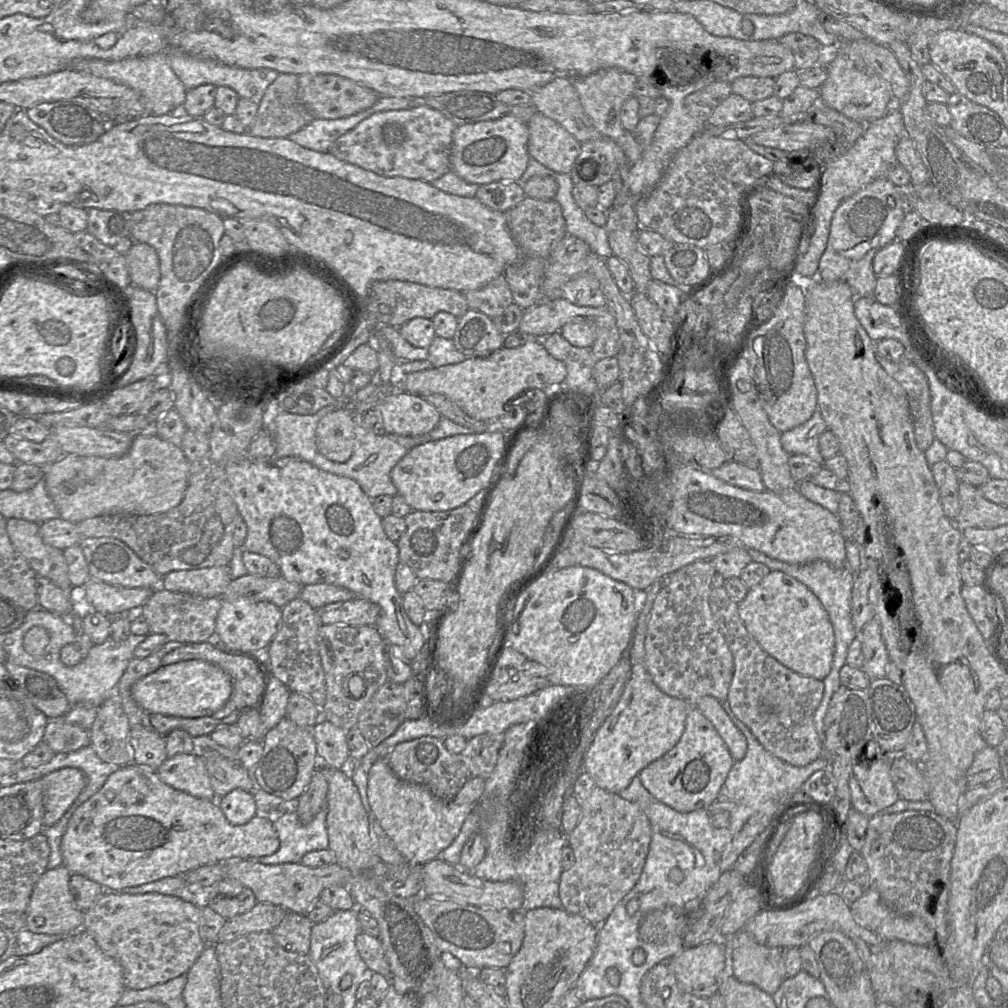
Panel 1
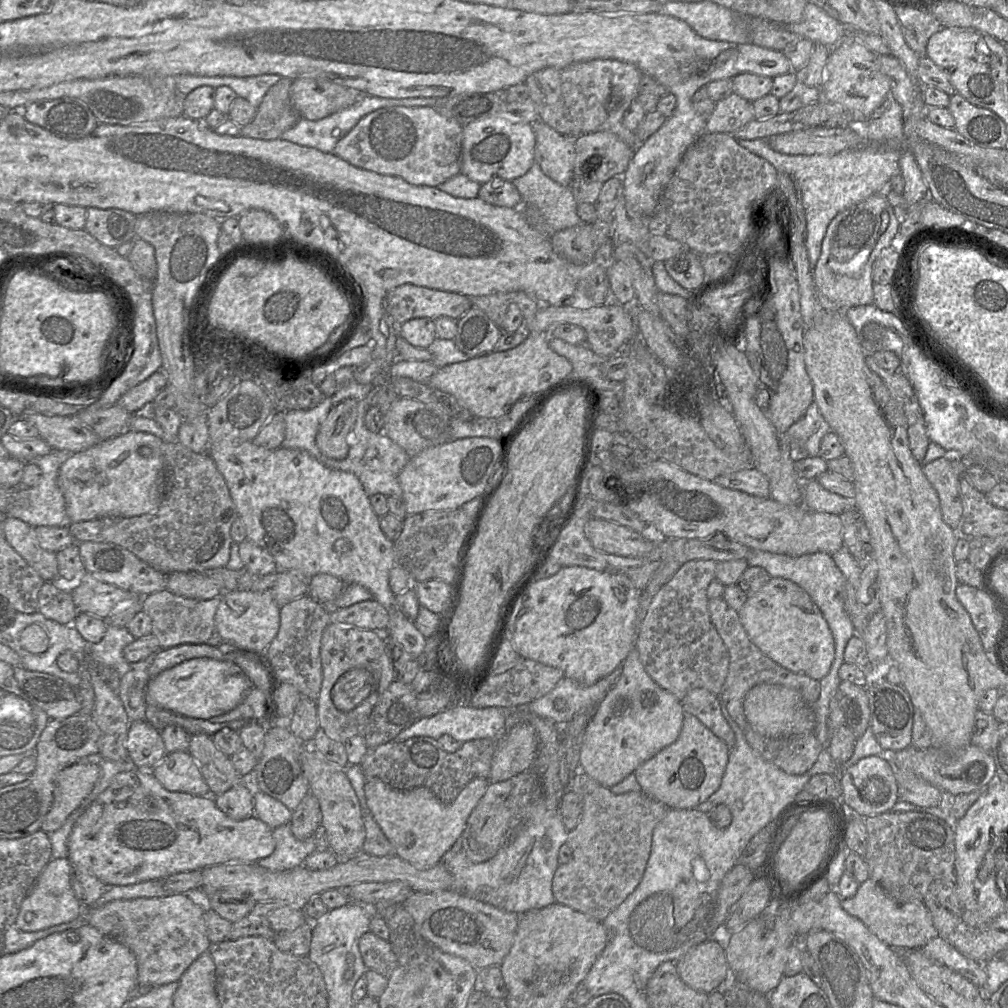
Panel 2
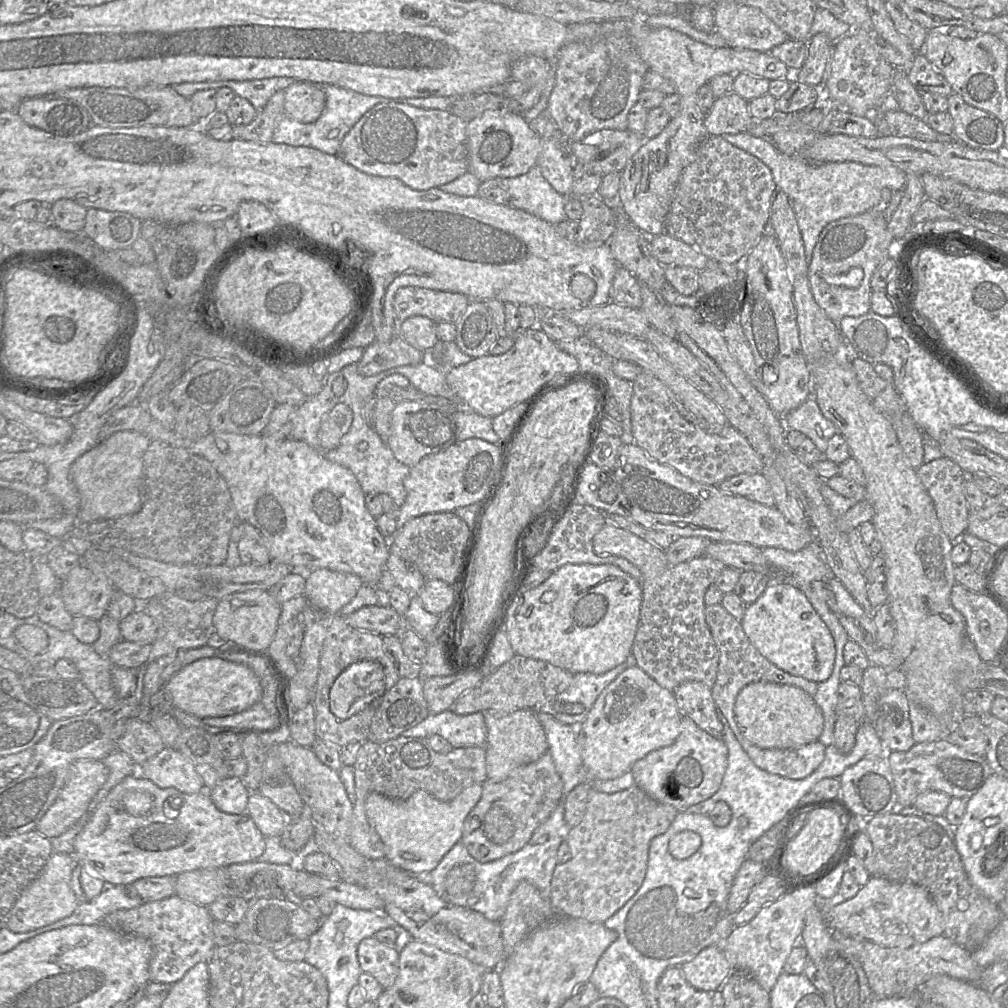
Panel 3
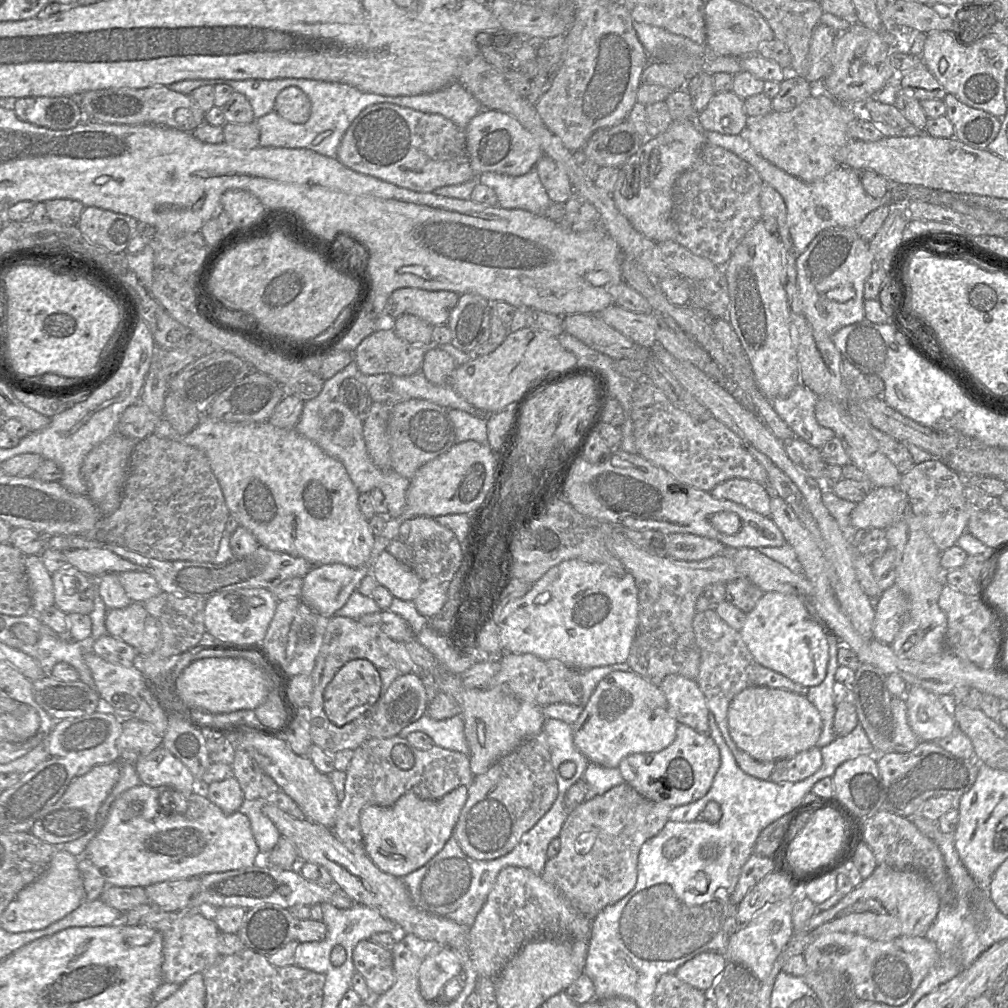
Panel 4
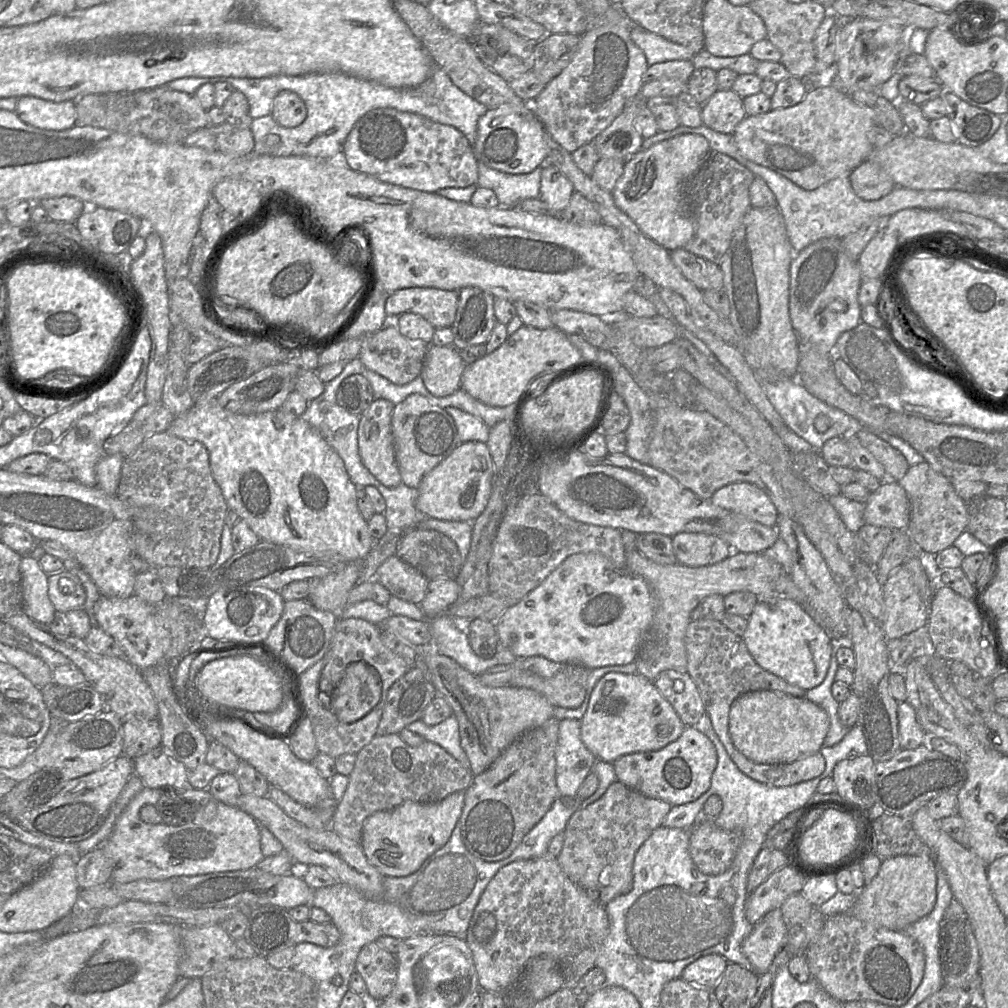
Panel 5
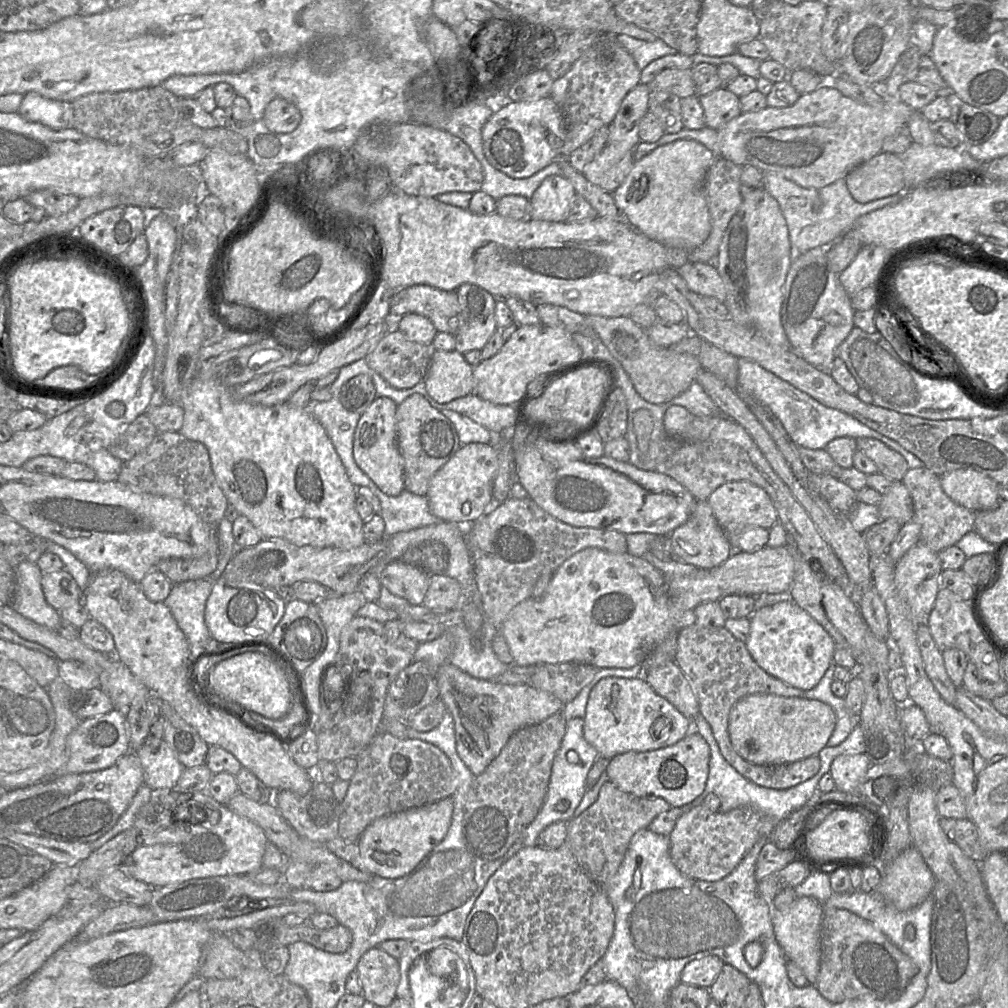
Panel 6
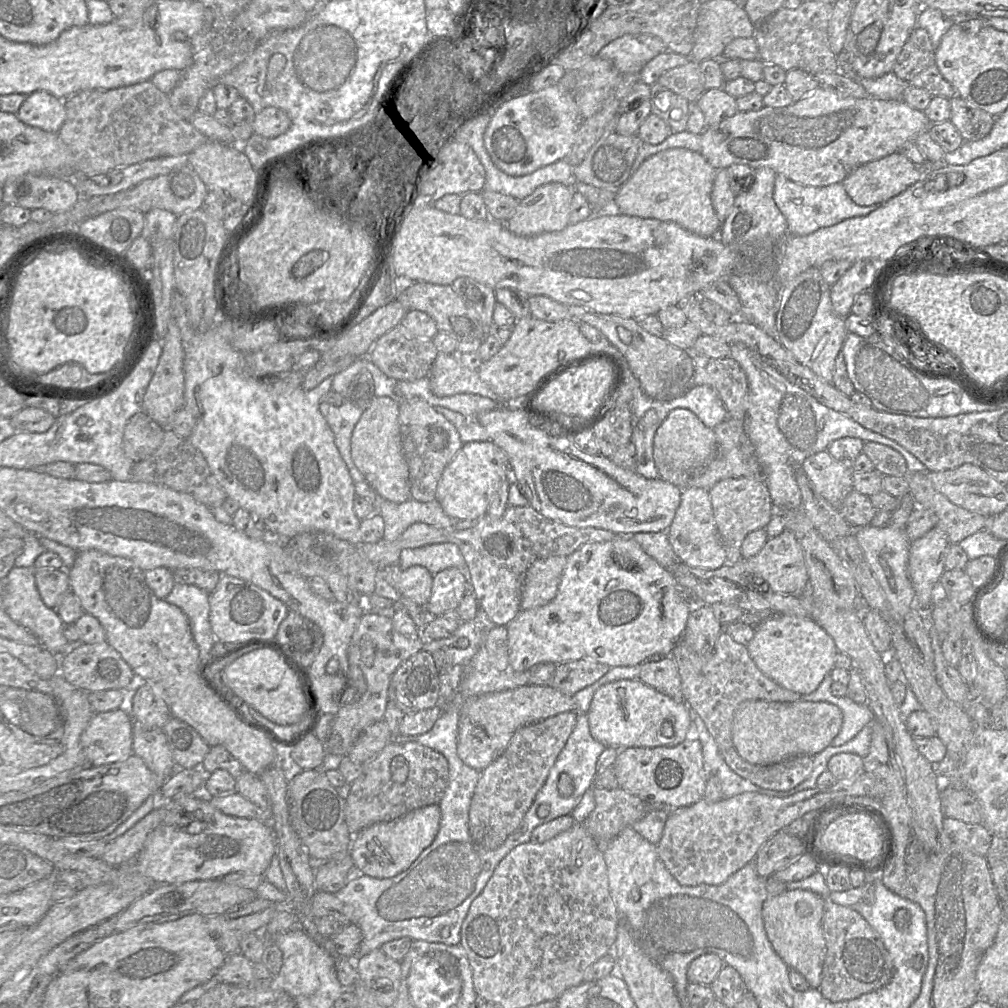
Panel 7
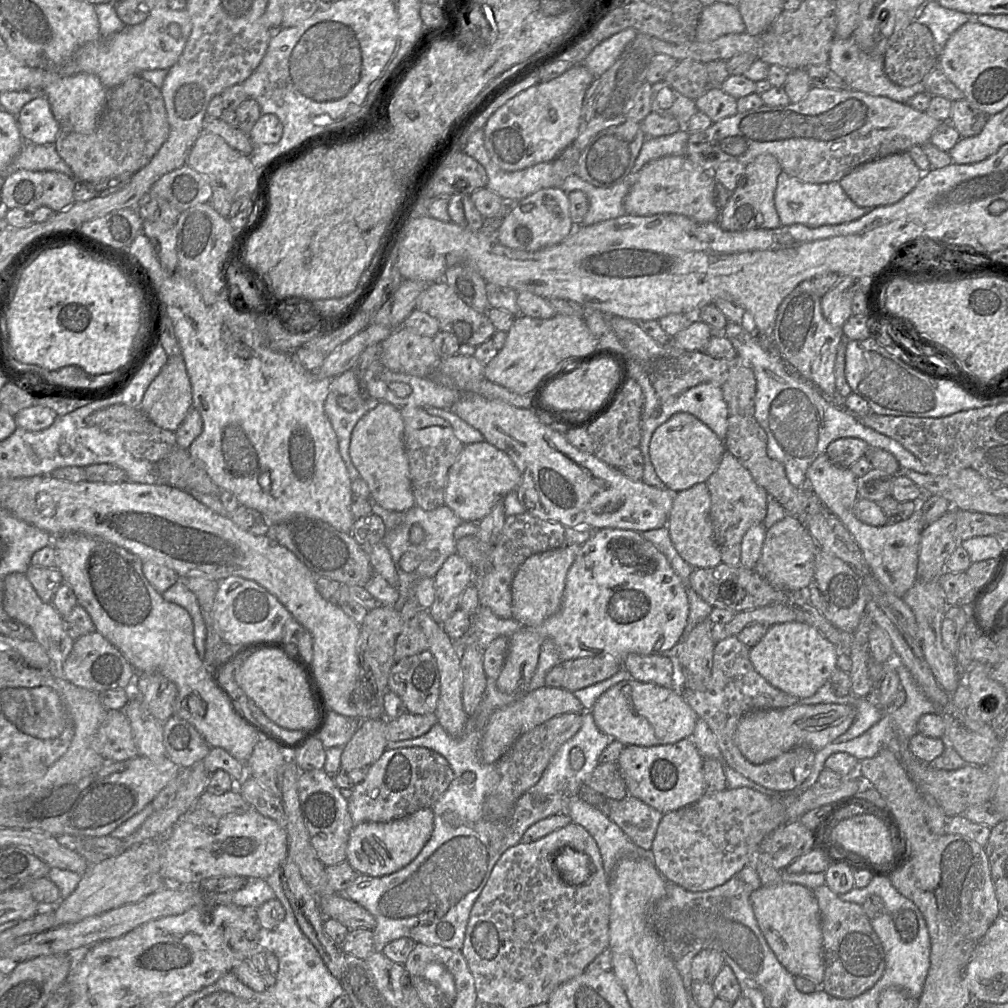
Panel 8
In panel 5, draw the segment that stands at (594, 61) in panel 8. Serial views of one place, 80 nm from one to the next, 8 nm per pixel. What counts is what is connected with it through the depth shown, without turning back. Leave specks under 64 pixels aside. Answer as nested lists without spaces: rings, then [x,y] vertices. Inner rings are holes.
[[[640,25],[632,27],[632,41],[644,52],[648,66],[668,60],[692,60],[691,49],[650,32]]]

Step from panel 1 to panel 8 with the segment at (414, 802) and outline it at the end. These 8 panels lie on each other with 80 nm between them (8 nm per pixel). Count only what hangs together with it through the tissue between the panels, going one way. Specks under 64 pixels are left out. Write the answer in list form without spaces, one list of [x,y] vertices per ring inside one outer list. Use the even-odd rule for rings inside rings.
[[[432,808],[390,822],[364,822],[353,827],[347,844],[346,861],[358,872],[372,877],[385,876],[413,861],[430,839],[434,826]]]

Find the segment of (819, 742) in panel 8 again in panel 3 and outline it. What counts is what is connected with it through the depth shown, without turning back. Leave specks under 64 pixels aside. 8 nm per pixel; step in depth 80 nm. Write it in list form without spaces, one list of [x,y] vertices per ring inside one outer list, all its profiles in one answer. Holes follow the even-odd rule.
[[[758,681],[746,685],[734,706],[736,722],[745,738],[763,749],[795,749],[818,741],[824,717],[813,697],[798,687]]]

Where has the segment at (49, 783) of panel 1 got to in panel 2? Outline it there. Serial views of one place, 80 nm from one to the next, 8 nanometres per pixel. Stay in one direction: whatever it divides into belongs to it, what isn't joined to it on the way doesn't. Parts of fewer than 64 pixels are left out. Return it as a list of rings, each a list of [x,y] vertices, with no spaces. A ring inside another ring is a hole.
[[[75,762],[64,768],[57,776],[53,803],[40,830],[58,830],[91,793],[100,776],[101,769],[95,764]]]

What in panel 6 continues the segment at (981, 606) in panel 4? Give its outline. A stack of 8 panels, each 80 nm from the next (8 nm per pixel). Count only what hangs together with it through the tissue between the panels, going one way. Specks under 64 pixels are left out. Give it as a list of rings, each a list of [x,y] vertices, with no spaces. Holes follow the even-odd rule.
[[[939,589],[926,624],[941,652],[950,648],[960,649],[966,654],[968,661],[975,664],[984,681],[997,682],[1002,679],[1000,657],[989,644],[984,631],[979,627],[969,600],[961,599],[948,589]]]

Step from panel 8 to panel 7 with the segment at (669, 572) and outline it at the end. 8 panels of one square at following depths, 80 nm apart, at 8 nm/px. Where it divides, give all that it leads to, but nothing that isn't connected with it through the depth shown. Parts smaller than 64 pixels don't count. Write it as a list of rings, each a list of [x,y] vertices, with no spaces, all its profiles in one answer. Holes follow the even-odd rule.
[[[617,535],[611,541],[585,543],[567,557],[554,599],[537,608],[520,610],[518,615],[507,624],[509,668],[516,672],[524,672],[538,664],[560,664],[579,659],[591,659],[612,668],[635,666],[653,658],[671,657],[673,649],[684,636],[690,613],[690,601],[678,586],[671,571],[650,557],[631,536]]]

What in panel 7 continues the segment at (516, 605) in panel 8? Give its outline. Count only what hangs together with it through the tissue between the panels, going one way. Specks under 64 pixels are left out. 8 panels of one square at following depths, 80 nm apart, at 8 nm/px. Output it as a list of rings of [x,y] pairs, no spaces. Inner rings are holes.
[[[551,556],[529,566],[522,588],[521,610],[537,608],[554,599],[566,560],[567,556]]]

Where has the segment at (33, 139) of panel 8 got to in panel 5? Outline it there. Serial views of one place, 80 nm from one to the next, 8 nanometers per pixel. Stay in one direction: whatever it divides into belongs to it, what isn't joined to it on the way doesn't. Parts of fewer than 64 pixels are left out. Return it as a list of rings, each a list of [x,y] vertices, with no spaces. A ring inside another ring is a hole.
[[[34,96],[18,98],[18,117],[28,125],[44,130],[62,131],[76,124],[75,101],[52,102]]]

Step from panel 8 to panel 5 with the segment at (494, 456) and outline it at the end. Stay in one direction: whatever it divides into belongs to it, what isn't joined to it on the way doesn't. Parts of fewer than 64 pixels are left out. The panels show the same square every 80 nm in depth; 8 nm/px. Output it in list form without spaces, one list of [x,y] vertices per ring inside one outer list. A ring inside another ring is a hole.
[[[461,443],[422,479],[415,506],[417,510],[439,520],[474,521],[486,508],[493,489],[494,464],[486,443]]]

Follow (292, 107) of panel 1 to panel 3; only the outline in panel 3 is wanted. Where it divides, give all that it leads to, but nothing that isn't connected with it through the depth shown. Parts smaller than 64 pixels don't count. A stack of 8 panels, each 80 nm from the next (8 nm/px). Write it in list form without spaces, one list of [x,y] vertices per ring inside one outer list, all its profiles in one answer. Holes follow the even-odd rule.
[[[284,90],[277,91],[249,124],[233,126],[233,139],[270,142],[276,126],[285,116],[284,98]]]

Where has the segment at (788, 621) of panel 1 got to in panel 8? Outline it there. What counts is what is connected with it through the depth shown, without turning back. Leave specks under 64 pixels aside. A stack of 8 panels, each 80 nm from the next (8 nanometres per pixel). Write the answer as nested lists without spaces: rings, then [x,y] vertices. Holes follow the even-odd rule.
[[[796,620],[769,626],[763,638],[750,648],[750,660],[772,686],[802,699],[811,697],[829,681],[837,669],[839,653],[839,649],[817,628]]]

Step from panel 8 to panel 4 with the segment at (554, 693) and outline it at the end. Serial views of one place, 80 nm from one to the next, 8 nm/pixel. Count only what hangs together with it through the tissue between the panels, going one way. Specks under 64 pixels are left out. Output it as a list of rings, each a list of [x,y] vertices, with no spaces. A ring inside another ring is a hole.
[[[417,639],[405,643],[405,647],[412,661],[433,679],[438,691],[451,695],[461,706],[459,715],[464,721],[470,768],[474,776],[486,773],[498,760],[543,730],[546,719],[543,714],[545,706],[533,705],[514,696],[509,696],[501,690],[465,688],[460,674],[455,674],[447,669]]]

